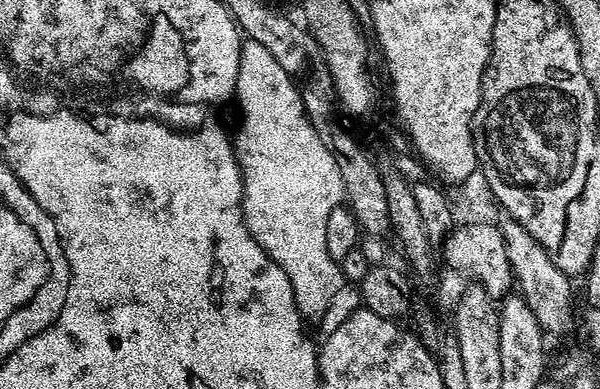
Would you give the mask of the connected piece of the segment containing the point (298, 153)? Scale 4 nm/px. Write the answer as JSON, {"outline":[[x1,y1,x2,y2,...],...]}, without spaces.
{"outline":[[245,39,241,43,241,58,239,59,239,75,237,76,237,92,235,94,235,105,241,108,241,130,235,133,235,152,237,164,241,166,241,180,243,182,243,208,245,210,245,226,248,227,250,235,261,244,263,251,276,265,283,267,287,279,293,287,293,294,297,299,297,309,300,310,302,318,306,322,317,323,331,305,331,299,338,294,339,289,347,285,347,278,342,266,328,254,327,233,328,221,331,216,338,212,337,204,346,200,343,177,340,174,339,164,336,163,336,155,330,149,330,142,325,137,317,134,318,126,310,121,309,114,305,112,301,102,301,92,291,76,288,68,280,65,278,54,267,51,263,43]]}

